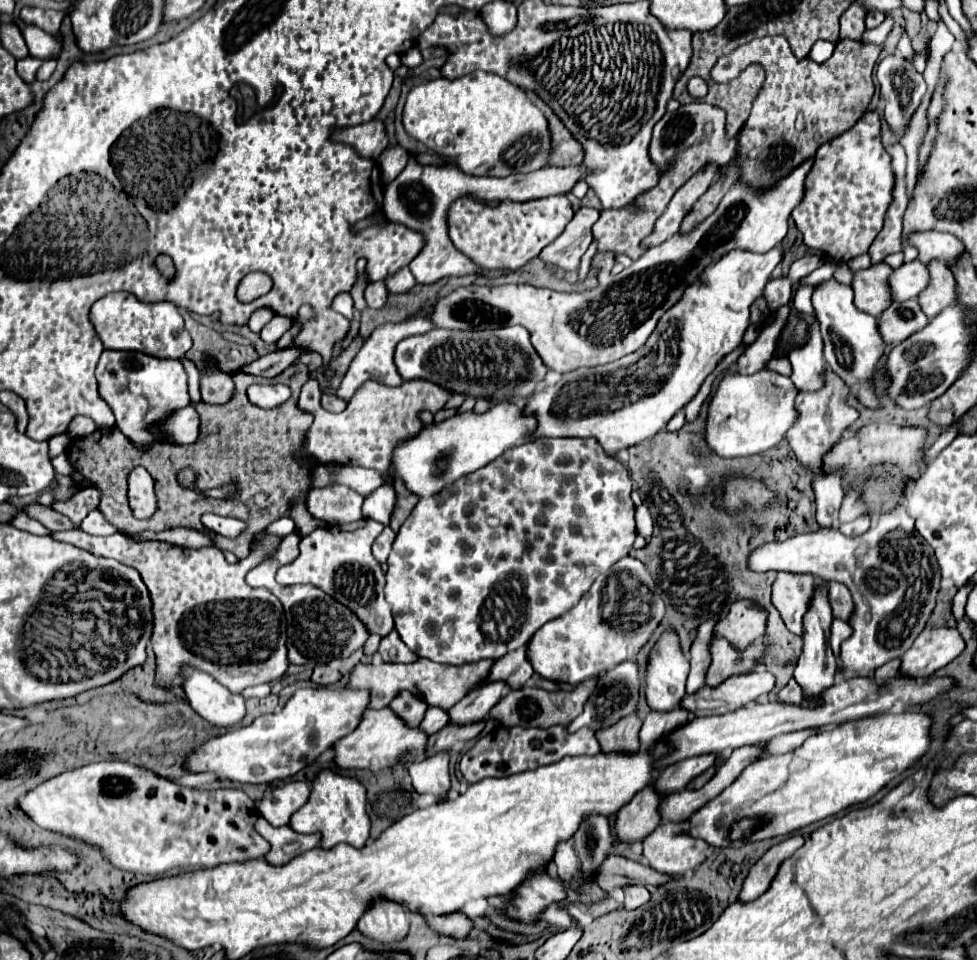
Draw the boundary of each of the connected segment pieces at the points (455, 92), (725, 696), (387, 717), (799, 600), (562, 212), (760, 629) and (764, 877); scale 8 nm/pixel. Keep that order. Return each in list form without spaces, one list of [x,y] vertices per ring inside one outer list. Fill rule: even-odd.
[[[472,72],[460,80],[438,78],[414,86],[406,98],[402,122],[412,138],[420,140],[428,150],[440,156],[454,158],[458,162],[458,168],[466,174],[504,178],[508,174],[540,170],[550,162],[552,136],[546,116],[520,86],[490,72]]]
[[[750,672],[742,678],[728,678],[718,690],[700,688],[696,694],[682,700],[682,708],[692,710],[696,716],[734,712],[748,702],[754,702],[760,694],[770,692],[774,684],[776,678],[770,672]]]
[[[390,708],[366,710],[358,728],[334,744],[334,764],[342,770],[368,768],[372,762],[378,762],[380,766],[394,766],[398,764],[398,756],[406,752],[412,752],[422,758],[422,746],[426,746],[426,740],[428,738],[426,734],[422,734],[420,728],[408,728],[404,720],[398,718]]]
[[[778,574],[772,590],[772,604],[780,612],[786,628],[802,636],[802,618],[810,608],[816,582],[812,574]]]
[[[462,196],[462,198],[454,200],[448,210],[448,234],[450,234],[450,240],[456,246],[456,250],[470,256],[476,264],[480,264],[488,270],[516,272],[528,260],[536,258],[544,246],[554,242],[558,238],[558,234],[562,234],[564,226],[570,222],[570,218],[572,218],[572,206],[566,196],[548,196],[548,198],[540,198],[540,200],[528,200],[522,204],[504,200],[498,206],[488,206],[486,202],[480,202],[476,198]]]
[[[736,600],[726,618],[718,622],[714,630],[734,642],[736,646],[746,646],[754,638],[760,638],[766,632],[768,610],[754,600]]]
[[[792,836],[776,846],[772,846],[752,868],[750,868],[750,874],[746,876],[744,880],[744,886],[740,890],[740,900],[742,902],[750,902],[754,898],[758,898],[760,894],[764,894],[764,890],[770,888],[770,882],[774,880],[776,872],[778,872],[778,866],[790,858],[800,846],[804,844],[804,838],[802,836]]]

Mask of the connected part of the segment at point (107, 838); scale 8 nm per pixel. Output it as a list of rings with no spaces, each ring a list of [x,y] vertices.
[[[96,762],[76,770],[62,772],[34,790],[18,798],[18,808],[34,820],[40,828],[64,834],[68,838],[84,840],[96,844],[106,858],[116,866],[128,872],[140,872],[158,876],[166,870],[184,866],[184,868],[214,868],[224,862],[246,862],[254,858],[264,858],[270,844],[256,834],[256,806],[240,790],[212,790],[198,792],[180,788],[174,782],[156,776],[146,768],[138,768],[128,762]]]

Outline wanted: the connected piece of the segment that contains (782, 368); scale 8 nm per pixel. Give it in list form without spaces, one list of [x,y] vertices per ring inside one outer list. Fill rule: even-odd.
[[[772,358],[768,362],[768,368],[778,372],[778,374],[782,374],[782,376],[790,376],[792,374],[792,366],[790,366],[790,362],[786,358]]]

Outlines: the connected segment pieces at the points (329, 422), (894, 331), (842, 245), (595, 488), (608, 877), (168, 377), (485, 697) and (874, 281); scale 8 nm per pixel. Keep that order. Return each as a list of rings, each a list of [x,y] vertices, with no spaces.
[[[310,379],[301,388],[298,408],[314,415],[314,422],[306,432],[306,448],[302,450],[302,454],[318,466],[344,464],[386,472],[392,462],[390,458],[394,446],[400,440],[414,438],[422,430],[420,412],[438,412],[450,398],[450,392],[442,392],[440,386],[422,380],[404,382],[398,388],[388,388],[380,382],[366,382],[366,386],[362,386],[362,390],[358,390],[358,394],[350,400],[348,410],[340,414],[330,414],[324,410],[319,404],[321,396],[317,380]]]
[[[906,300],[906,302],[894,302],[890,310],[886,310],[880,320],[878,328],[888,344],[900,344],[914,332],[922,330],[928,326],[928,316],[922,312],[920,304],[916,300]]]
[[[866,112],[856,122],[854,128],[850,128],[848,132],[822,144],[820,150],[816,152],[814,168],[808,174],[804,200],[792,210],[792,218],[804,238],[804,244],[808,248],[822,250],[824,254],[832,256],[838,262],[848,262],[854,256],[866,254],[870,244],[874,242],[874,238],[880,234],[880,230],[884,226],[886,210],[892,204],[894,172],[892,172],[890,162],[892,162],[892,158],[880,142],[880,118],[876,112]]]
[[[540,438],[534,442],[520,444],[516,448],[506,450],[502,458],[496,458],[482,470],[474,474],[466,474],[466,478],[458,478],[450,488],[442,488],[438,494],[428,498],[420,498],[412,514],[402,524],[396,540],[392,544],[392,552],[386,560],[386,602],[392,608],[396,632],[400,634],[402,642],[418,654],[418,658],[430,658],[438,664],[468,664],[478,660],[500,660],[508,652],[524,646],[534,632],[544,626],[546,622],[560,618],[566,614],[584,592],[592,586],[592,582],[616,564],[620,558],[628,556],[636,538],[636,520],[634,520],[634,502],[630,498],[632,492],[632,478],[626,466],[622,466],[616,458],[608,458],[602,446],[594,442],[594,438]]]
[[[612,854],[606,858],[606,866],[602,866],[602,874],[594,878],[594,884],[598,884],[602,890],[612,892],[614,888],[626,888],[626,886],[664,886],[670,882],[670,876],[658,874],[656,870],[650,870],[650,866],[642,866],[634,860],[622,858]]]
[[[104,350],[96,368],[96,380],[100,398],[112,408],[116,416],[116,428],[134,446],[148,450],[156,442],[172,442],[166,436],[154,436],[150,428],[190,404],[188,376],[180,362],[156,360],[148,354]]]
[[[490,682],[480,686],[478,690],[470,690],[458,704],[448,710],[448,724],[466,726],[480,722],[488,716],[492,706],[506,694],[504,682]]]
[[[876,264],[854,274],[854,304],[872,316],[880,316],[892,304],[892,292],[888,278],[892,268],[888,264]]]

